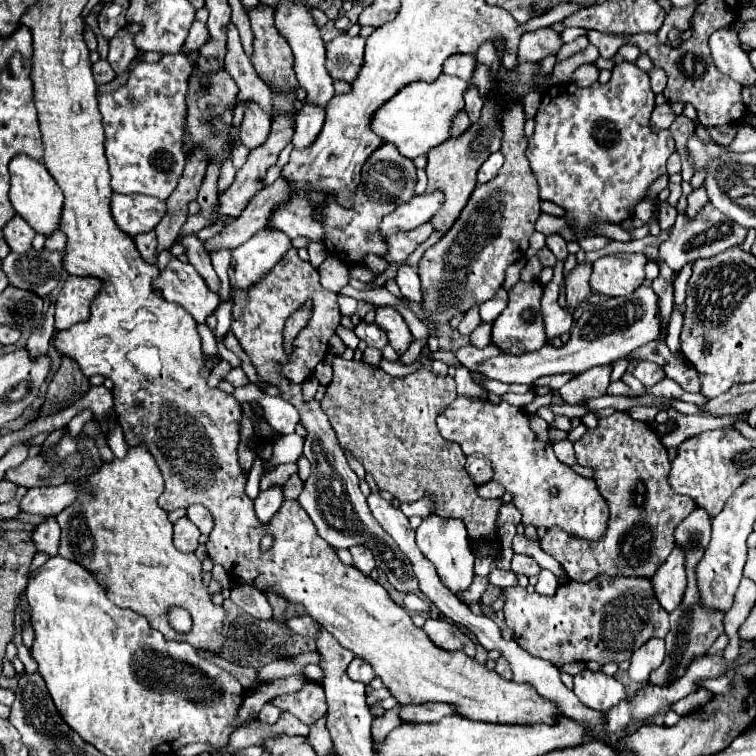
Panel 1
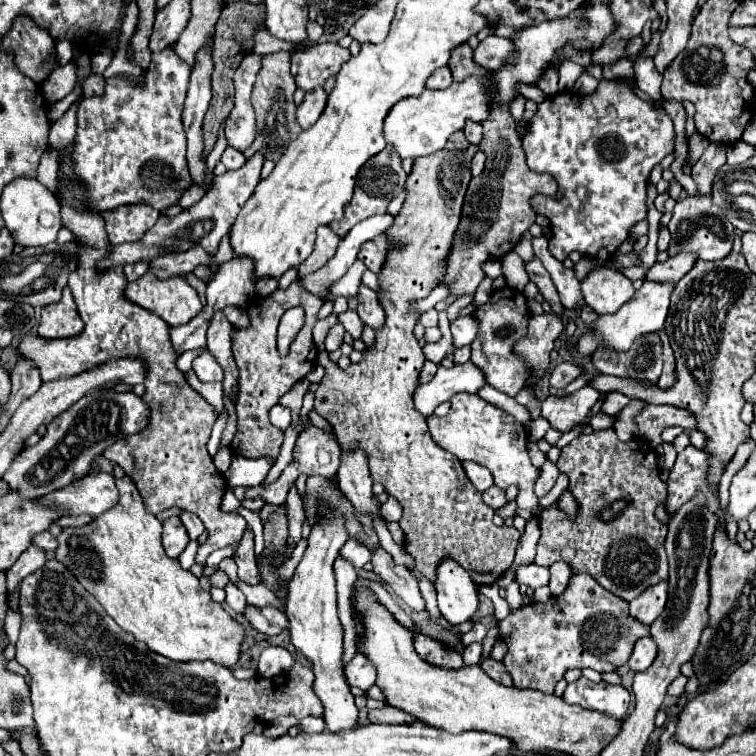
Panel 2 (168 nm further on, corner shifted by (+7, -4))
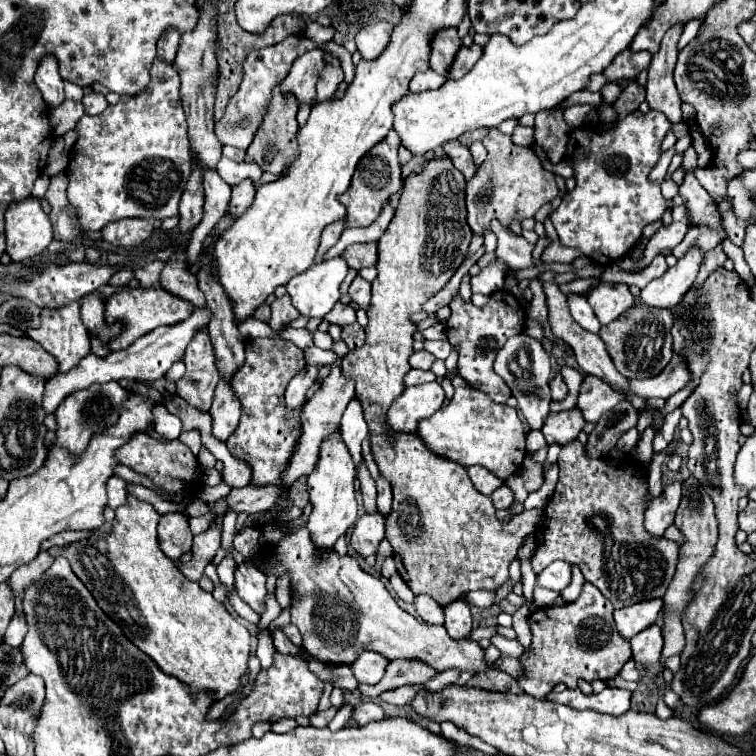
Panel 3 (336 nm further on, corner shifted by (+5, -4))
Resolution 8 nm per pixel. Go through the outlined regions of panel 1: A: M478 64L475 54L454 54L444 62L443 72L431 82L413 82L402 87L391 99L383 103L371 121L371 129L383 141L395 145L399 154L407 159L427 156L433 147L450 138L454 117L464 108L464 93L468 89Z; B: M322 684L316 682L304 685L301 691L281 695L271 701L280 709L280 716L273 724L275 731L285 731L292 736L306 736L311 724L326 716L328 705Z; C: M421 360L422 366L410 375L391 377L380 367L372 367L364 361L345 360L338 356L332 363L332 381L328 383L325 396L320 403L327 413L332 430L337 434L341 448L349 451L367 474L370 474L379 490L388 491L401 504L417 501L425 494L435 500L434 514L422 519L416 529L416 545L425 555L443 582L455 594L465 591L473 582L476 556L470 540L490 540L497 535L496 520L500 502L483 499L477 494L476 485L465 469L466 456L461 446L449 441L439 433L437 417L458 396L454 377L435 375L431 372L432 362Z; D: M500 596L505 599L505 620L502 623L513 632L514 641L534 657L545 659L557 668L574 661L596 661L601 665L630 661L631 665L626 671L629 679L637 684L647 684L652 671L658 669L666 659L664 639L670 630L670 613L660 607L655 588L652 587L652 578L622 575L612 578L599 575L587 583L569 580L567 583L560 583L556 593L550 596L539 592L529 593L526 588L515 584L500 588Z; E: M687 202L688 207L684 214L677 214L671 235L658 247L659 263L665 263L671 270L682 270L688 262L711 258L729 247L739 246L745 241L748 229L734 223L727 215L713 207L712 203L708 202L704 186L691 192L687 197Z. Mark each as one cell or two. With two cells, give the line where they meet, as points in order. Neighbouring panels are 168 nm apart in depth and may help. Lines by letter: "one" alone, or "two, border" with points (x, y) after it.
A: two, border (442, 72), (459, 76), (467, 84)
B: two, border (280, 712), (290, 712), (309, 726)
C: two, border (434, 514), (439, 514), (443, 517), (459, 518), (466, 526), (467, 536), (470, 539)
D: two, border (663, 639), (657, 636), (649, 638), (630, 656), (630, 660)
E: two, border (707, 201), (693, 218), (688, 219), (685, 214)

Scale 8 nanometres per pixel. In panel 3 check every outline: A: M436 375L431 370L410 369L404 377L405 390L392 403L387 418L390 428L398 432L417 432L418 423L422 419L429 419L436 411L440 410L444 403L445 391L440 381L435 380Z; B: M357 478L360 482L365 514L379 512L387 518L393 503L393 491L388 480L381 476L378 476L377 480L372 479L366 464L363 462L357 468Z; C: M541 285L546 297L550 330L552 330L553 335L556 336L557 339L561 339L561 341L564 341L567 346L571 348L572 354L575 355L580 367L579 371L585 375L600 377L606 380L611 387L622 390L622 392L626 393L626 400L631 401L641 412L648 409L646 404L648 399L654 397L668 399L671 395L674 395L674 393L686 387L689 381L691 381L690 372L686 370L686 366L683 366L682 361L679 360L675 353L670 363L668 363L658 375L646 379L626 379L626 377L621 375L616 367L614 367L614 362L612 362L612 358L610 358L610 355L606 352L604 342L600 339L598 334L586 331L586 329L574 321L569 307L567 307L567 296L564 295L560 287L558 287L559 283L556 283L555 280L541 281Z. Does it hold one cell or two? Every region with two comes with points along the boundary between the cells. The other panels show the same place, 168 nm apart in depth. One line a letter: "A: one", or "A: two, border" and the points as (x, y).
A: two, border (435, 380), (420, 383), (405, 386)
B: two, border (375, 480), (376, 508), (378, 511)
C: two, border (629, 380), (627, 382), (628, 389), (633, 394), (646, 400)

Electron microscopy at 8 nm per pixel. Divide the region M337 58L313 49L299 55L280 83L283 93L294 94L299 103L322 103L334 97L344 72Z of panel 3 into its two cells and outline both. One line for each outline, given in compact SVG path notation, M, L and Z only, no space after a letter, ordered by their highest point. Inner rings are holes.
M317 48L299 55L292 63L286 78L280 83L282 92L294 94L299 103L312 105L317 91L317 82L327 67L325 54Z
M325 54L327 67L325 72L322 72L320 80L317 82L317 91L315 91L315 99L313 104L328 101L334 97L338 85L344 79L344 72L337 58L332 54Z

